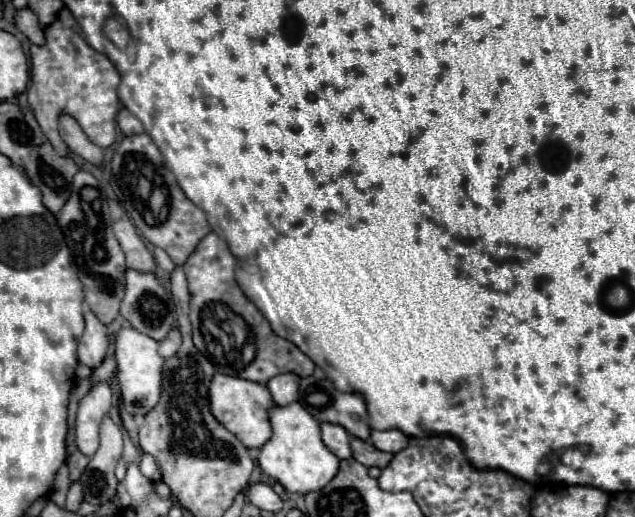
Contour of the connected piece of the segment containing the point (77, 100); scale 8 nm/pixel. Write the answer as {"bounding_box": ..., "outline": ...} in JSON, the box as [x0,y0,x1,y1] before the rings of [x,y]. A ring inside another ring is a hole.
{"bounding_box":[28,21,120,153],"outline":[[[54,21],[46,27],[46,45],[38,47],[32,45],[32,83],[28,89],[28,103],[34,111],[36,121],[40,123],[42,131],[62,153],[62,139],[58,135],[58,115],[68,113],[72,115],[84,133],[90,137],[92,143],[100,145],[102,149],[110,147],[116,141],[116,113],[120,107],[116,87],[120,85],[120,75],[116,67],[104,53],[94,51],[80,33],[64,27],[60,21]]]}

